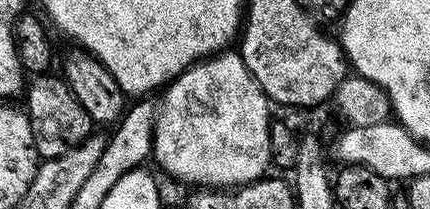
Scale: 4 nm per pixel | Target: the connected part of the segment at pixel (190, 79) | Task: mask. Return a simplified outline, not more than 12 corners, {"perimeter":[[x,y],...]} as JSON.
{"perimeter":[[236,50],[164,88],[152,158],[201,189],[270,170],[270,100]]}

